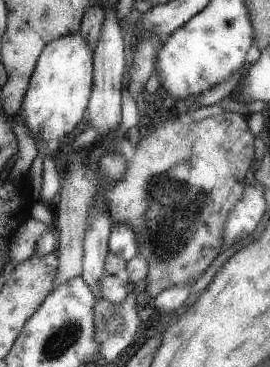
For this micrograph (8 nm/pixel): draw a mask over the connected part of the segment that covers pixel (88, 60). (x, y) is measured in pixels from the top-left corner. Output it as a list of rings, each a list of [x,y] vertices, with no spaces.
[[[80,31],[68,33],[46,46],[19,116],[28,125],[34,138],[48,141],[55,148],[59,146],[62,137],[68,135],[84,119],[84,110],[89,107],[93,85],[94,53]]]

